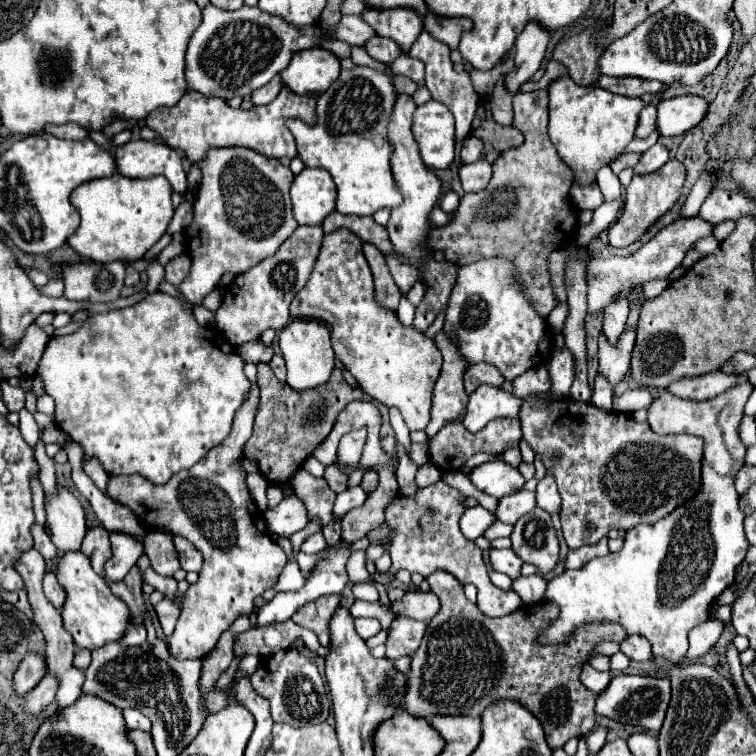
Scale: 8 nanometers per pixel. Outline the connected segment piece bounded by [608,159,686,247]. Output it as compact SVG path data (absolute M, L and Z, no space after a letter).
M670 159L668 165L662 165L656 173L634 175L630 185L628 185L628 189L626 189L624 211L620 213L620 217L614 223L614 227L608 229L610 245L612 247L628 247L630 243L638 241L656 219L660 219L666 211L670 211L674 207L674 203L680 197L684 181L686 181L684 165L680 161L676 161L676 159Z

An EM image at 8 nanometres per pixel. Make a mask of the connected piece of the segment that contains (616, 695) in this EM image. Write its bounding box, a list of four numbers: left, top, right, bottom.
[596,675,670,735]

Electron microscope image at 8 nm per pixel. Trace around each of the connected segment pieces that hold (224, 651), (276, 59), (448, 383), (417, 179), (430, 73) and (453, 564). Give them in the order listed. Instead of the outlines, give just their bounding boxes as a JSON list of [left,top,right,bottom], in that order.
[[199,617,250,711],[186,3,376,99],[426,331,468,437],[386,95,440,269],[410,31,478,141],[368,481,522,617]]

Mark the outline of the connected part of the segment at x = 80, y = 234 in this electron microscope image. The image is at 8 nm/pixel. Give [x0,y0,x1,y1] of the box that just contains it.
[68,173,176,263]

